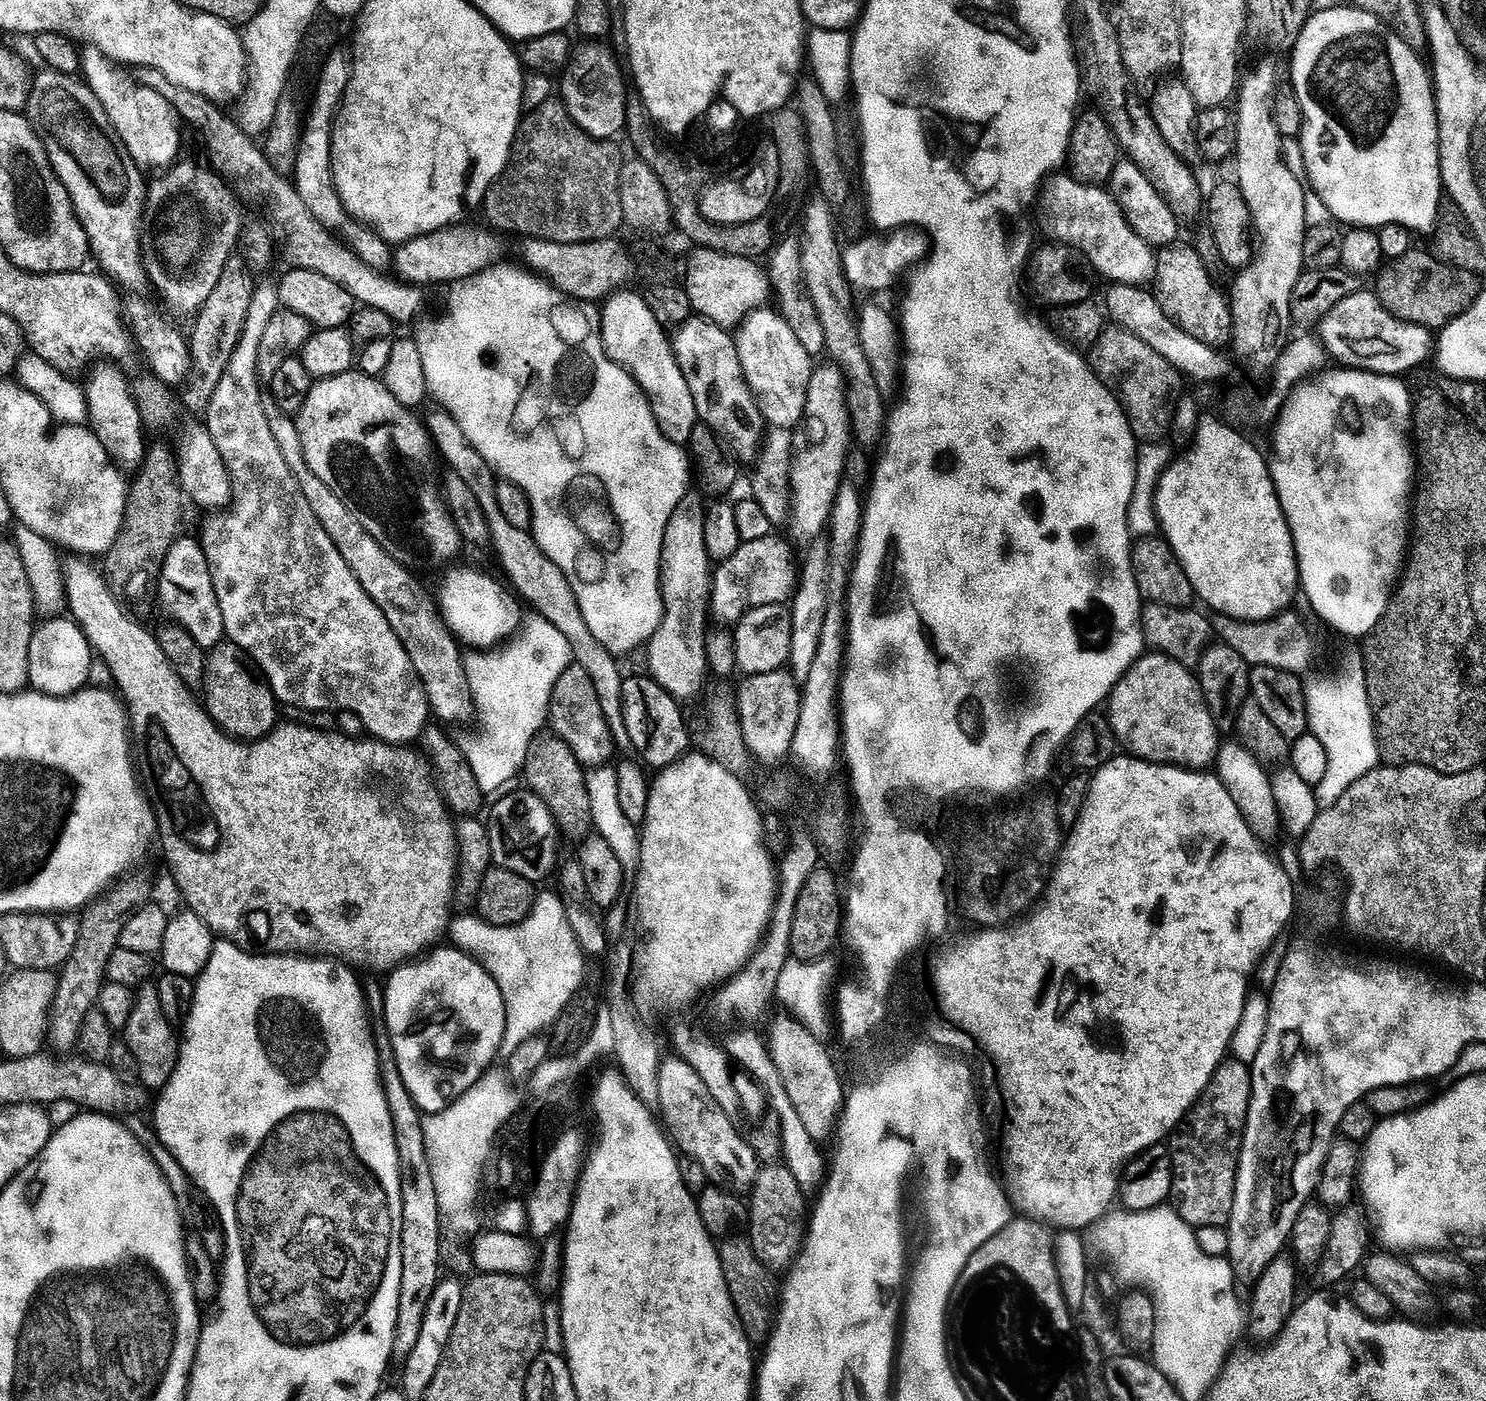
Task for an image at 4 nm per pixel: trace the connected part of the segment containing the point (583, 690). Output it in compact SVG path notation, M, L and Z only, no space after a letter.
M582 667L568 668L555 683L551 704L548 707L548 719L551 731L564 741L582 768L586 770L598 768L608 763L613 754L616 754L615 740L609 730L596 687L588 672Z

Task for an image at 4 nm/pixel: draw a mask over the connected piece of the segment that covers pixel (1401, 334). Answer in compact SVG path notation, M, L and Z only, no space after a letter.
M1370 290L1356 291L1339 301L1321 320L1318 334L1329 355L1343 367L1378 376L1404 376L1422 365L1434 350L1434 336L1429 329L1394 319Z

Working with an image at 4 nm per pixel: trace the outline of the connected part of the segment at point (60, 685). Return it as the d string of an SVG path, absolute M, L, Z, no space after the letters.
M71 619L52 620L49 624L42 624L33 631L30 642L28 683L37 693L51 698L75 696L87 685L84 683L92 672L92 645L84 637L83 629Z

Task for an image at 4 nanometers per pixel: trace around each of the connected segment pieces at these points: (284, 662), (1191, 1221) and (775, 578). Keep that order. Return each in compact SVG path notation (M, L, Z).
M290 530L284 535L284 552L270 552L270 550L254 550L254 552L227 553L227 560L234 565L228 566L221 562L217 567L209 569L213 592L216 601L222 612L222 622L224 623L225 637L231 643L236 644L244 651L249 661L262 673L265 680L272 687L277 701L281 705L289 704L292 708L305 708L308 712L328 712L331 708L341 708L344 712L349 712L352 716L357 716L364 723L364 728L369 737L383 740L385 744L399 744L401 746L411 745L412 740L416 740L425 735L425 727L429 723L428 708L430 701L424 686L417 682L417 674L412 668L410 656L403 648L403 643L399 640L394 630L390 628L386 620L384 611L377 606L366 590L359 585L358 578L351 572L350 566L346 564L344 558L338 552L335 542L328 536L326 530L320 532L320 536L296 536Z
M1225 1058L1166 1147L1172 1159L1171 1207L1193 1230L1227 1229L1236 1197L1236 1175L1252 1097L1252 1070L1245 1061Z
M760 536L757 540L745 539L726 558L726 562L716 564L714 575L711 577L711 597L710 612L711 615L717 616L719 623L724 626L734 626L740 620L740 617L751 608L758 606L774 606L775 604L787 605L793 599L794 595L794 578L792 582L792 571L797 571L796 556L792 553L792 548L780 536Z

